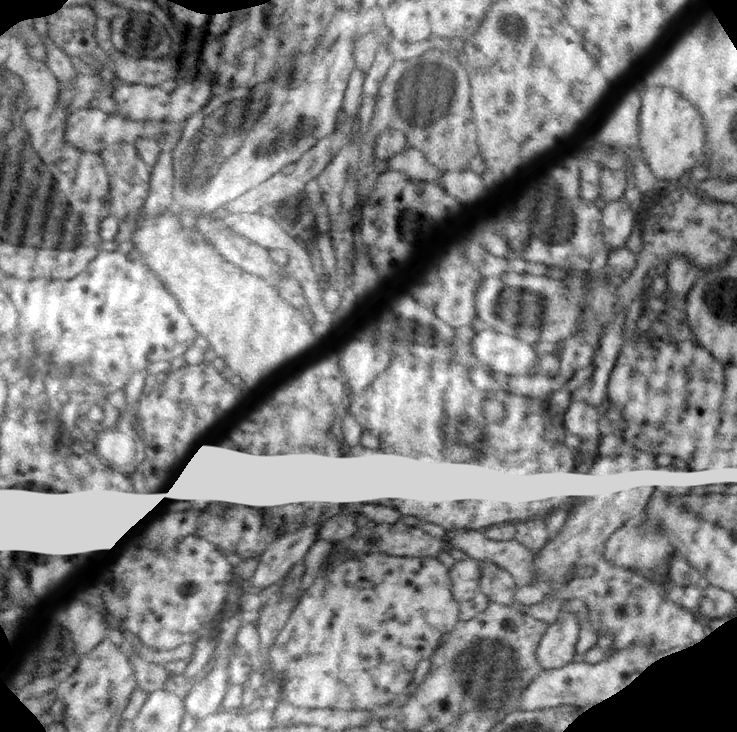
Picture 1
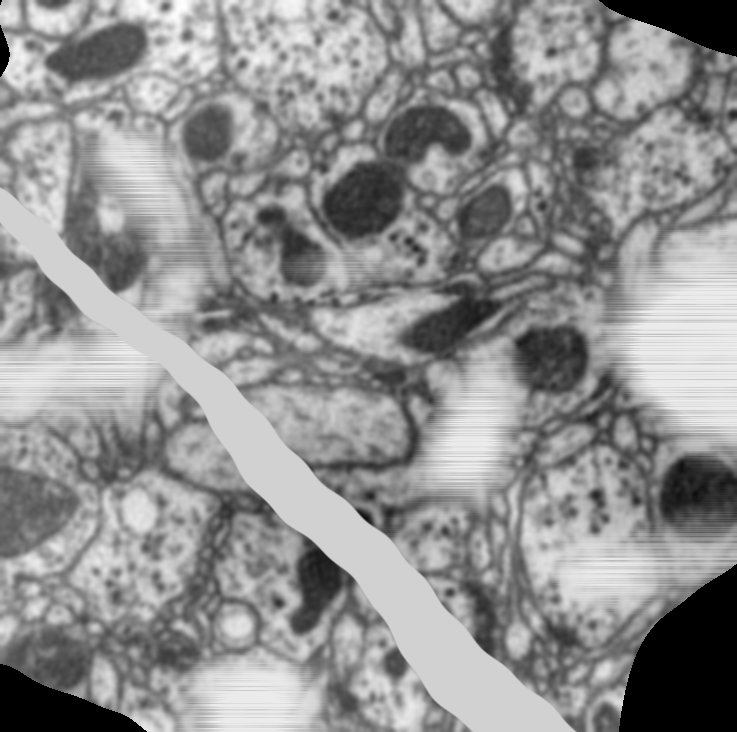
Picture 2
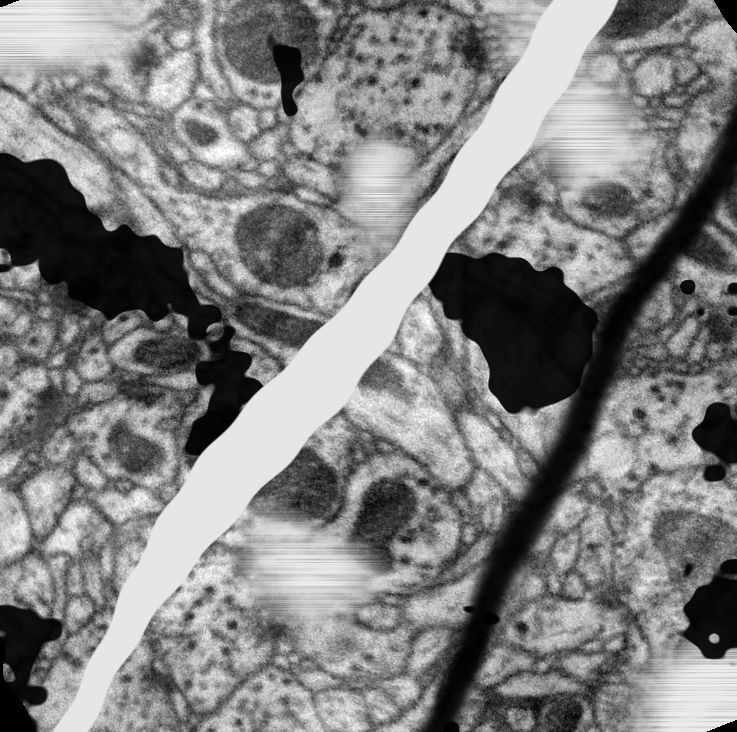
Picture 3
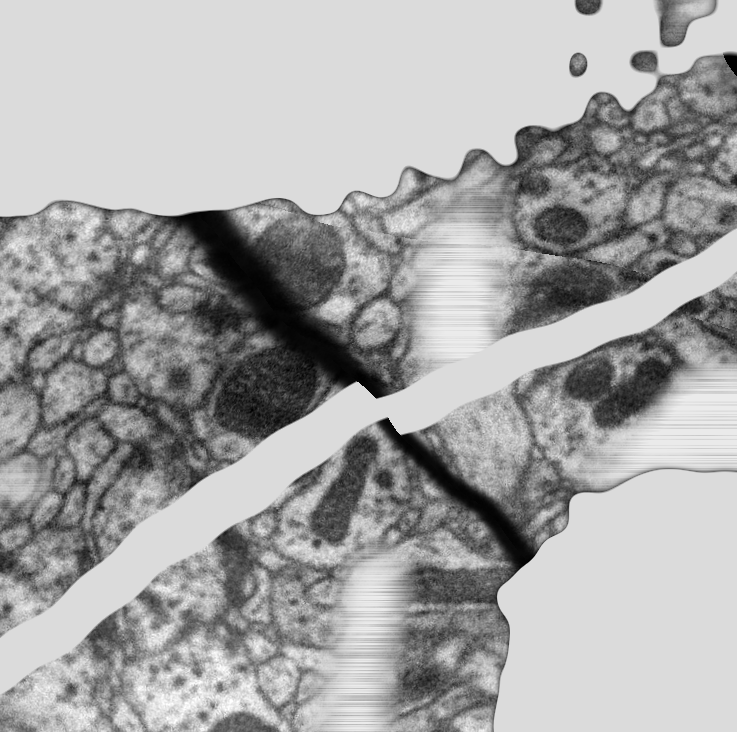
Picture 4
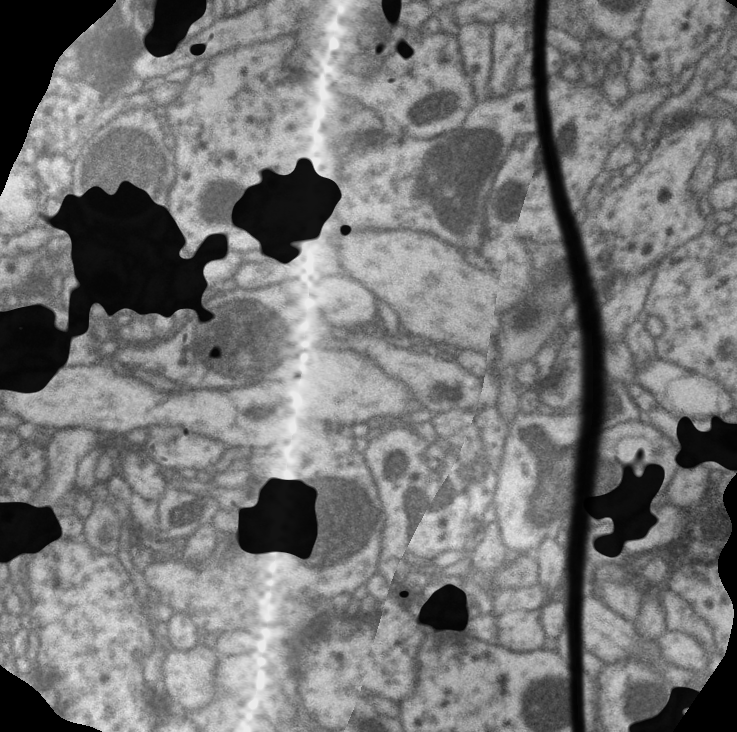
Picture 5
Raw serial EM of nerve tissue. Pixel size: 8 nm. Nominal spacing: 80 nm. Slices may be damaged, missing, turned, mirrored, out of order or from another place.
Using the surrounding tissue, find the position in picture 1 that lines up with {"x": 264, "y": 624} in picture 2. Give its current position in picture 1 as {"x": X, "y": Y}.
{"x": 139, "y": 470}

